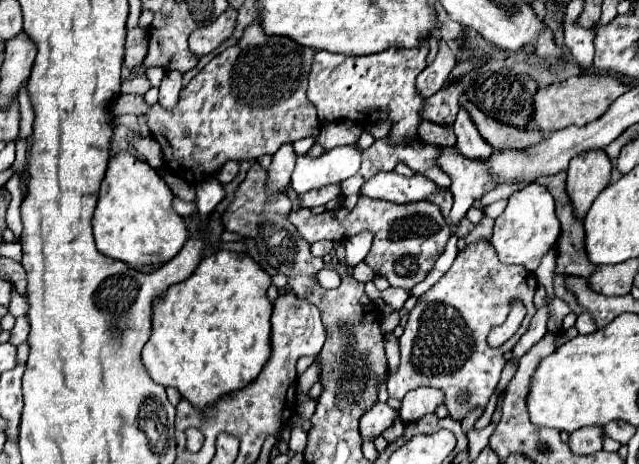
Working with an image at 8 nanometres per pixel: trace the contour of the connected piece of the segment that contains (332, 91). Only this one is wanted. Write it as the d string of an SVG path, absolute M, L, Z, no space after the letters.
M421 41L419 47L413 47L413 49L391 47L381 53L365 55L365 57L349 57L349 55L339 55L339 53L329 53L329 51L317 51L313 57L311 73L309 73L307 97L317 109L319 123L331 123L331 121L339 121L339 119L351 119L357 123L375 123L377 119L381 119L381 121L389 119L389 121L393 121L391 139L395 143L401 143L403 139L411 139L413 145L419 145L417 125L421 121L419 113L421 113L425 99L417 95L415 79L425 69L427 55L429 55L427 41Z

